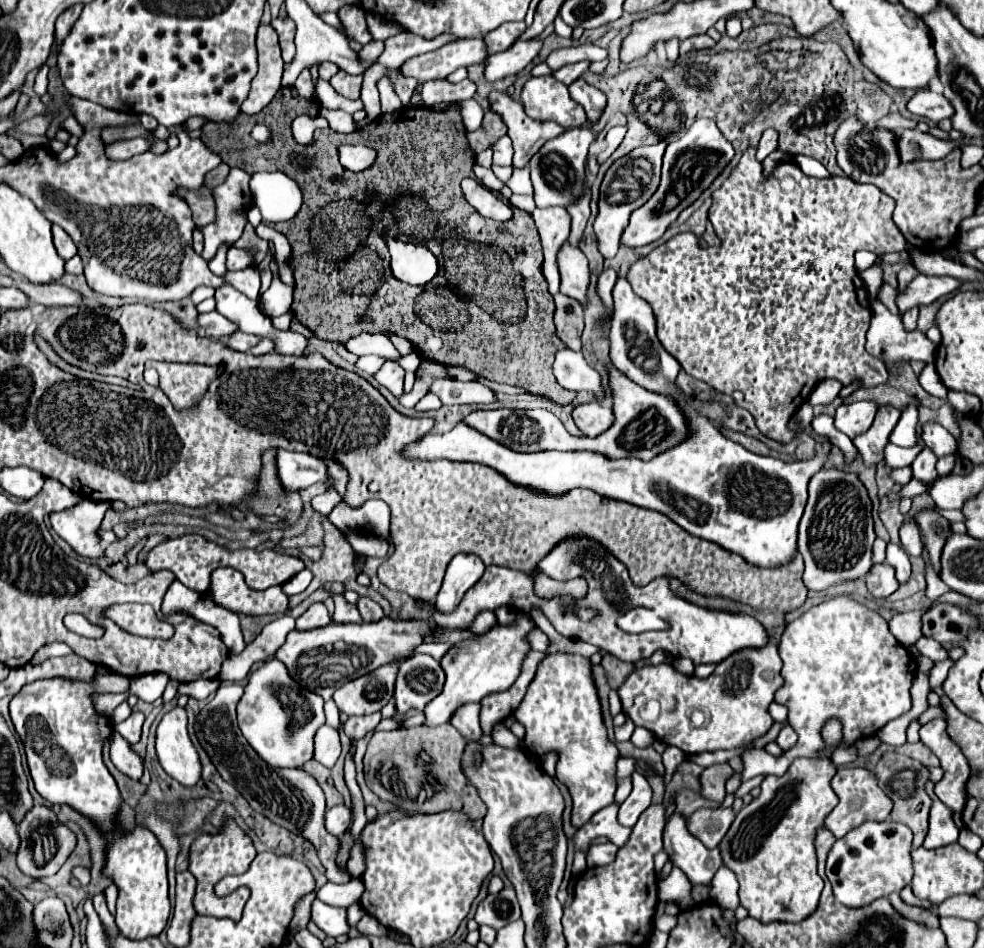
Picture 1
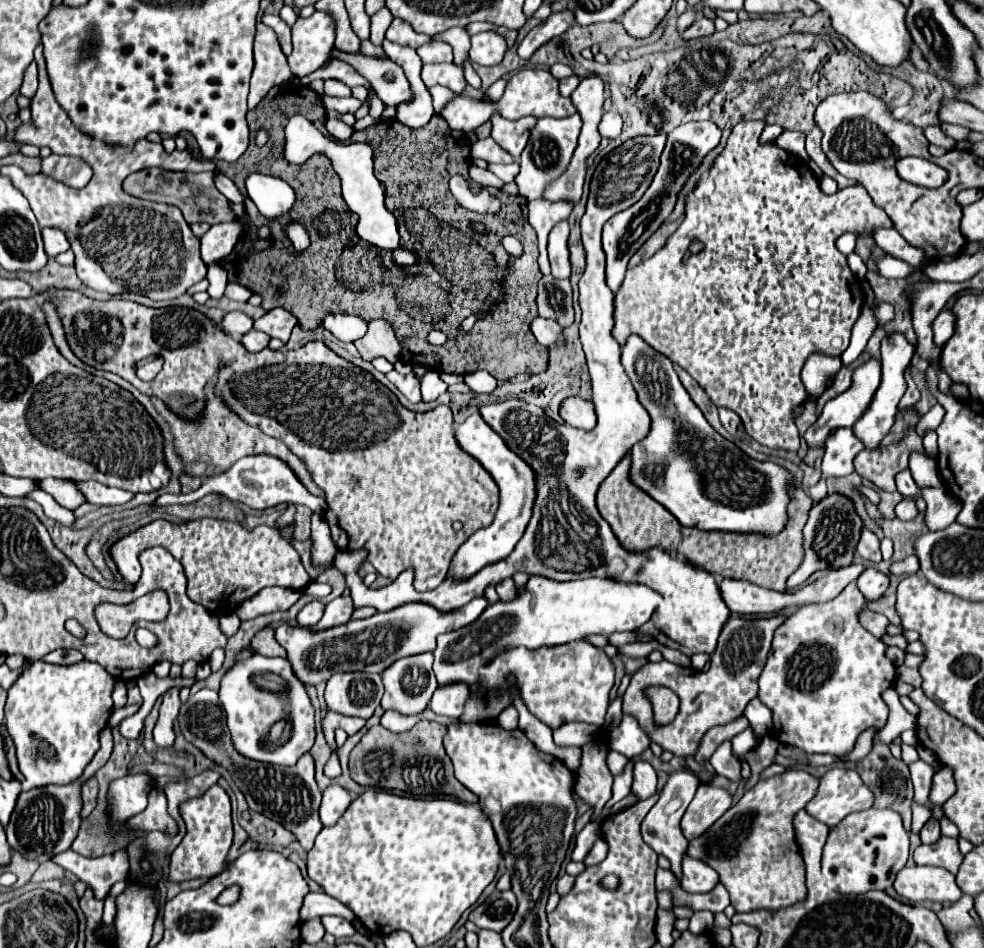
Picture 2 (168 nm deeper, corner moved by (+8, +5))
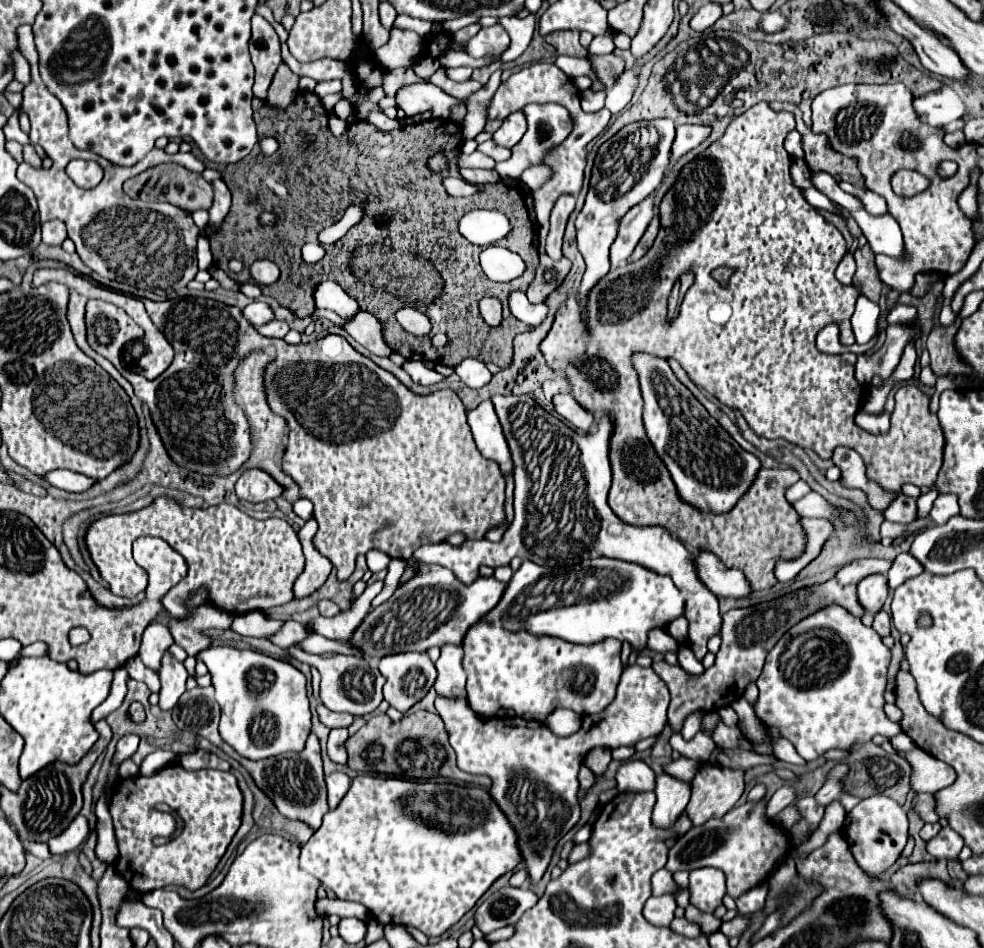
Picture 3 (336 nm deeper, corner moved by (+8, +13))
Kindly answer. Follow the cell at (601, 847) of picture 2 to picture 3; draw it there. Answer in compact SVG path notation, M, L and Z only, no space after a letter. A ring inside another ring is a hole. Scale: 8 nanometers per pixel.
M589 841L579 843L579 845L575 845L575 849L573 849L573 851L571 851L571 855L569 855L569 863L583 861L585 857L589 857L589 853L591 853L591 845L589 845Z

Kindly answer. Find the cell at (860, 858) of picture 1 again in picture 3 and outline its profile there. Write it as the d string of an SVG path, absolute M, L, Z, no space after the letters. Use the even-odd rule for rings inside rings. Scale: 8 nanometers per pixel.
M873 795L869 799L863 799L855 809L851 809L845 815L841 835L847 841L849 851L853 853L857 865L869 875L879 875L897 861L907 843L909 835L907 813L901 805L897 805L897 801L885 795Z

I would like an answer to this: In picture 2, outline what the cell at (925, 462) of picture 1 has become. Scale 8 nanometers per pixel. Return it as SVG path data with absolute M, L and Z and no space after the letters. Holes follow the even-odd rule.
M944 486L922 489L921 495L927 501L925 525L929 531L945 529L947 525L951 525L955 521L957 513L961 509L961 503Z

